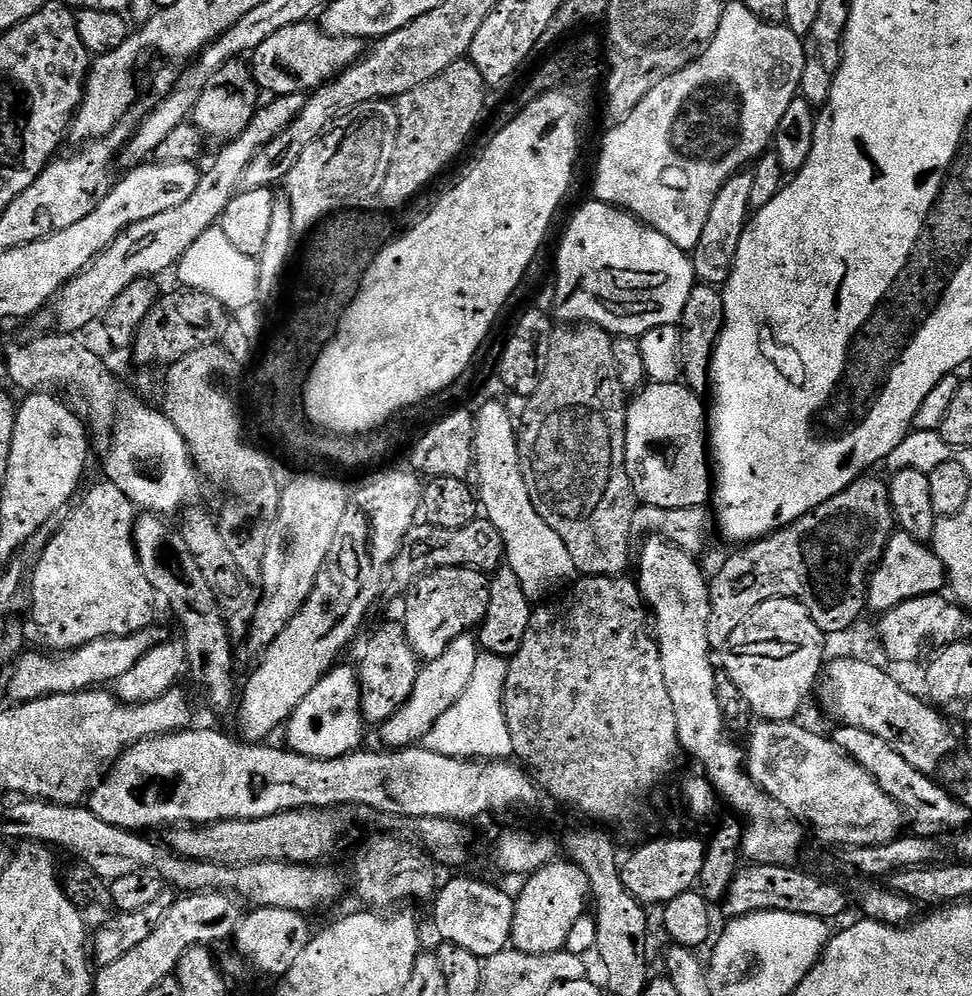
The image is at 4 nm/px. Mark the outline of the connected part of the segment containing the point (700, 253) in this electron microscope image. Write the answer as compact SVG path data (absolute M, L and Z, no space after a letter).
M741 170L731 176L716 195L714 206L710 208L710 218L706 218L706 226L702 226L702 238L698 238L698 246L690 253L699 283L723 286L730 278L734 270L734 258L738 254L738 242L742 242L742 234L753 211L750 190L754 190L754 175L751 171Z

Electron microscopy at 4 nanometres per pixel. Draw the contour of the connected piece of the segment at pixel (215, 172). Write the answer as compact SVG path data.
M300 94L272 96L269 101L269 104L268 101L261 103L254 118L250 118L250 126L246 126L246 130L242 130L242 134L238 134L238 138L227 141L221 147L224 149L217 154L216 161L208 169L206 167L203 169L198 190L194 190L194 194L190 194L190 198L186 198L186 202L182 202L182 206L174 206L170 210L162 210L162 214L154 214L154 218L142 218L142 222L134 222L121 232L120 237L102 255L95 256L70 283L64 285L56 293L55 303L60 303L60 309L56 312L56 320L60 323L59 331L61 333L80 334L83 333L83 328L90 327L95 320L96 323L103 321L106 310L110 310L110 306L118 299L118 294L122 294L122 290L126 290L126 286L130 286L130 282L145 278L160 278L163 272L168 272L171 268L173 271L186 254L186 250L190 250L190 246L194 246L194 242L198 242L198 238L202 238L202 234L206 234L206 230L217 227L220 215L243 185L246 168L250 166L250 162L254 162L258 150L262 150L262 146L266 146L271 140L278 138L278 134L282 134L282 130L286 130L286 126L290 126L290 122L294 122L294 118L304 106L305 97Z

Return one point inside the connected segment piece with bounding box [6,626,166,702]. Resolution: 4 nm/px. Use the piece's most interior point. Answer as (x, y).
(98, 663)

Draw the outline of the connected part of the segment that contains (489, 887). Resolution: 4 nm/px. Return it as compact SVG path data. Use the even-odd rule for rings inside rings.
M460 876L448 885L445 883L434 897L436 928L440 931L441 941L462 946L462 950L470 950L470 954L481 958L503 952L511 945L516 902L502 889L472 876Z

